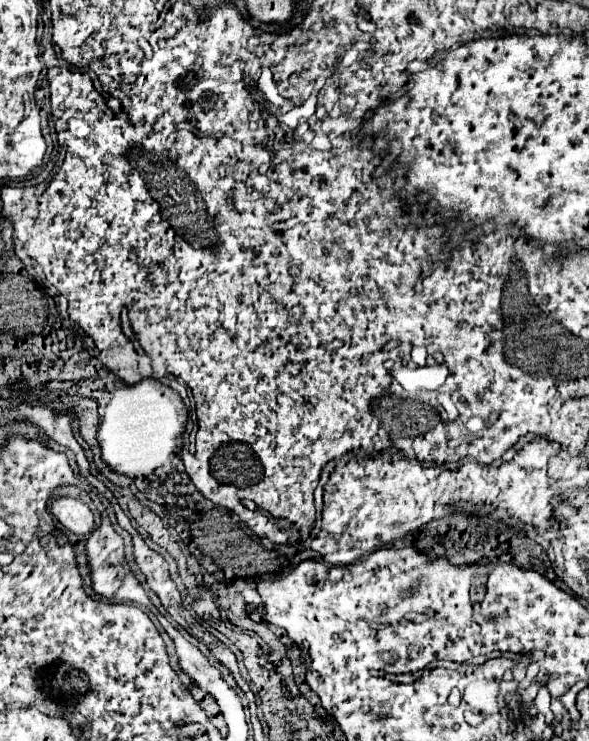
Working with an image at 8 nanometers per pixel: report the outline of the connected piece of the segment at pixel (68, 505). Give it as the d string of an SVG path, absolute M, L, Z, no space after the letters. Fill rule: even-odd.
M55 498L51 512L73 534L91 534L95 528L93 512L77 498Z

